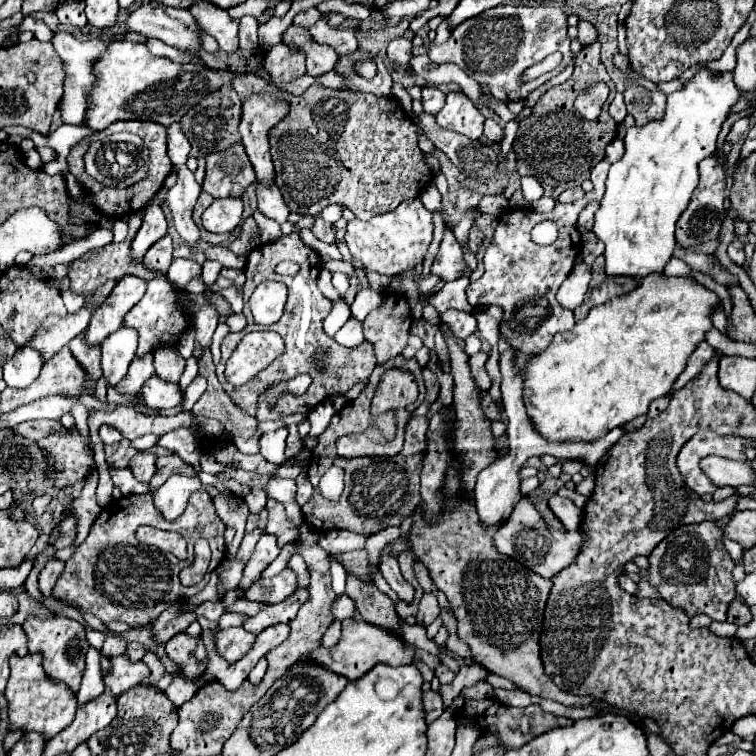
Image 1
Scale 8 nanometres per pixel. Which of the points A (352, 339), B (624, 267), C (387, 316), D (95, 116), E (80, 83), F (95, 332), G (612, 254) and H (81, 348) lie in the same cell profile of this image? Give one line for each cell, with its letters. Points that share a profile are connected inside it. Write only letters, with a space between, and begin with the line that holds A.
A
B G
C
D
E
F
H

